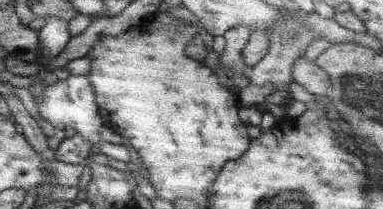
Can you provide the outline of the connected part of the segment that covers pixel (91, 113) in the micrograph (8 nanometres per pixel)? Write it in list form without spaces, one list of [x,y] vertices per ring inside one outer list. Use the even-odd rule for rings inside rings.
[[[69,75],[63,80],[58,80],[52,85],[47,85],[43,93],[41,93],[41,97],[34,99],[34,104],[41,116],[40,118],[52,126],[54,130],[65,131],[68,128],[74,129],[74,135],[84,137],[91,145],[100,145],[100,153],[102,153],[102,155],[112,157],[112,159],[116,159],[116,161],[125,164],[128,163],[129,157],[126,149],[100,139],[98,129],[104,124],[99,115],[93,89],[88,85],[86,76]]]

